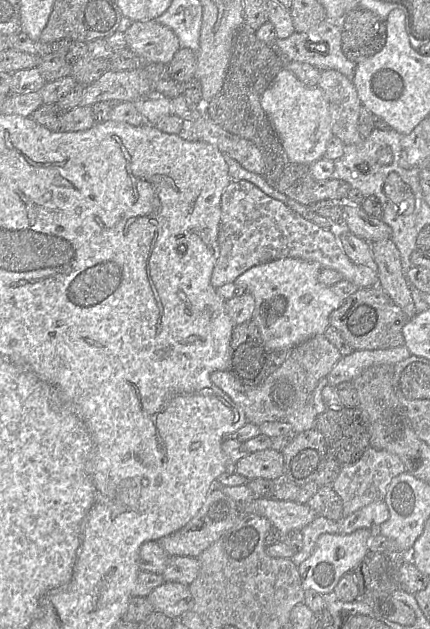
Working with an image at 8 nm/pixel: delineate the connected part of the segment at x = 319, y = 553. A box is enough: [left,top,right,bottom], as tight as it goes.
[298,529,374,594]

